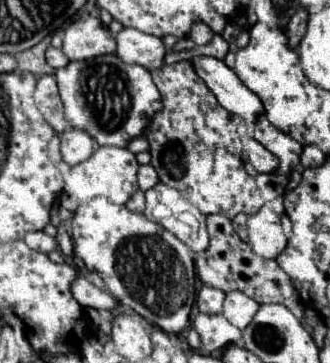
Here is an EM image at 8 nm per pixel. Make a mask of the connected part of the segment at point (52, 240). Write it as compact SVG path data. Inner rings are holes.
M30 231L30 233L26 233L24 241L26 241L26 245L28 245L30 249L42 251L42 253L50 253L50 251L56 249L56 245L58 245L58 243L56 243L56 237L46 235L44 231Z

